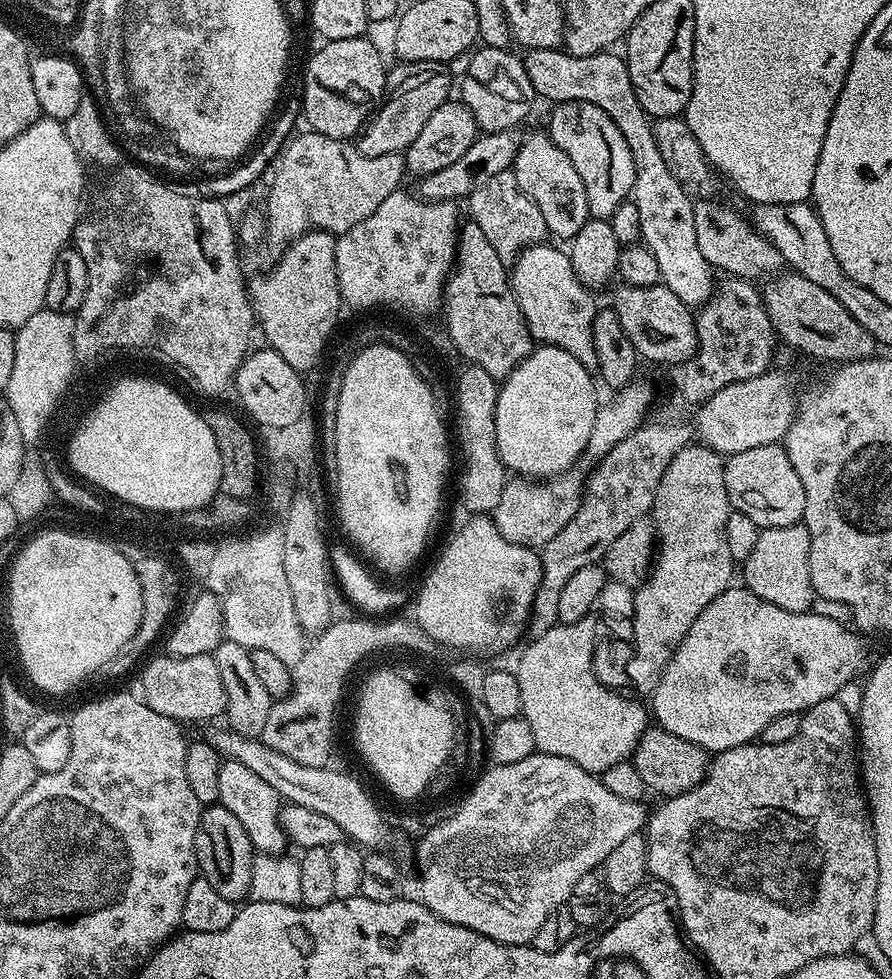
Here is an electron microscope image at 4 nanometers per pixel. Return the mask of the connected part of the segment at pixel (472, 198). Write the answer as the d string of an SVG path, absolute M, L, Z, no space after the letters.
M511 170L494 174L494 178L490 178L483 186L478 186L478 190L468 196L466 207L470 220L478 224L483 234L486 234L487 241L494 246L495 253L505 262L515 261L531 244L541 243L549 235L538 206L534 206L534 202L522 194Z

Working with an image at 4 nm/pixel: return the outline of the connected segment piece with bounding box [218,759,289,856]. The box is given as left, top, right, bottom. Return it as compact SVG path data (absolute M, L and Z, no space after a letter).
M225 759L218 770L218 794L220 795L218 802L222 806L226 806L226 810L230 810L230 814L234 814L234 818L238 818L238 822L242 822L242 830L246 830L246 834L250 834L250 842L257 853L279 856L289 847L288 839L284 837L284 831L280 825L281 798L274 790L274 786L270 786L262 778L258 778L258 774L254 774L254 770L242 766L242 762L237 760Z

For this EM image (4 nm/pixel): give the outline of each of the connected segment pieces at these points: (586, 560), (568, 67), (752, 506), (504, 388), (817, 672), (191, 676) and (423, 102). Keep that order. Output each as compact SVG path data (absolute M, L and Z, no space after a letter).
M655 416L622 438L614 450L595 461L593 468L596 469L587 473L584 495L580 498L574 518L570 518L570 522L566 522L566 526L562 526L562 530L558 530L558 534L554 534L540 552L542 578L534 594L532 615L527 626L533 637L546 634L546 630L560 623L558 602L568 579L577 570L582 570L582 566L603 561L606 550L610 550L610 542L651 513L668 463L693 443L694 428L691 423L683 424L672 416Z
M533 48L523 57L526 74L534 86L537 97L552 100L553 105L569 104L570 102L590 102L598 106L622 130L622 138L626 138L626 146L630 146L630 158L634 158L634 186L632 187L631 203L636 205L636 223L640 225L640 240L654 254L658 262L660 279L682 302L696 310L712 297L714 291L714 269L702 258L702 250L698 250L698 230L694 226L696 204L693 197L674 178L670 166L666 166L666 158L662 158L662 150L658 150L658 142L654 138L653 121L642 110L638 102L638 94L634 94L634 86L630 82L628 61L623 55L615 56L615 51L605 50L589 56L571 56L560 48Z
M780 444L754 446L754 450L742 450L724 460L726 494L733 512L746 514L760 529L794 526L804 519L806 490L802 490L802 478Z
M540 344L514 371L505 377L496 393L494 410L494 434L498 454L505 469L520 478L551 478L569 471L577 459L583 457L590 442L590 430L594 430L594 418L598 407L593 373L574 354L553 344Z
M730 586L718 598L709 600L708 605L694 618L694 622L686 630L686 638L674 650L670 662L665 666L660 681L650 693L650 712L654 717L655 723L659 727L676 734L679 738L684 738L687 742L692 742L698 747L702 747L709 754L725 752L734 746L753 743L759 737L762 730L766 730L766 722L770 718L778 718L778 714L790 714L791 712L805 713L809 708L818 706L818 702L830 700L841 695L840 691L859 674L865 671L864 663L868 660L868 652L864 649L861 633L853 630L847 623L839 624L836 620L831 620L828 616L819 616L816 610L806 612L787 612L782 610L782 606L774 606L758 594L754 594L749 588L743 586Z
M212 654L193 656L156 656L140 672L139 695L158 714L177 722L212 720L227 713L226 686L218 674L218 662Z
M439 60L430 62L414 62L404 64L402 70L408 76L404 76L396 85L387 89L386 95L376 109L368 118L368 123L360 129L355 137L354 143L358 151L364 155L405 153L408 151L410 142L418 138L422 126L426 121L450 98L451 90L454 88L454 76L449 72L447 63Z

